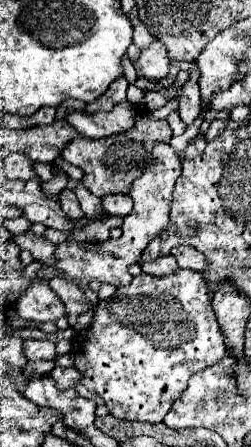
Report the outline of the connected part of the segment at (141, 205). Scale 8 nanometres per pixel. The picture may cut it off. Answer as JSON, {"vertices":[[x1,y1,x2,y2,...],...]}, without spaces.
{"vertices":[[157,144,153,150,153,164,147,166,143,176,133,182,131,198,133,198,135,206,133,206,131,214,127,214,123,220,123,236,115,242,111,242,111,238,109,238,107,242,97,244,93,250,83,248,83,244,79,244,75,240,57,244,57,250,55,250,57,266,55,268,69,276,79,278,81,286,87,286,93,278,115,284,115,286,129,284,133,280,133,276,127,272,127,266,137,262,141,252,145,250,145,246,153,238,157,238,157,234,161,234,169,224,171,192,173,192,173,186,175,186,175,180,179,178,179,174,181,174,181,164,179,164,177,152,169,144]]}

